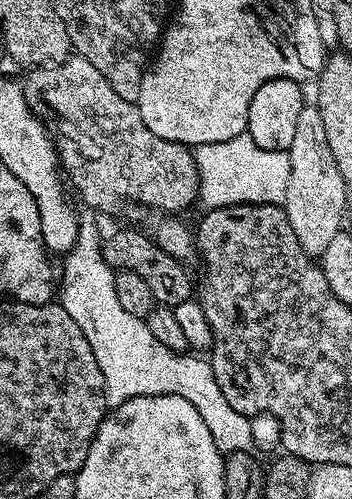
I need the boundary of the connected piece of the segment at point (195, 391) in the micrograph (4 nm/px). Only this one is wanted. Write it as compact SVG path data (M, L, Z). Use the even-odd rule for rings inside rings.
M82 218L77 224L77 240L71 250L64 256L65 268L59 271L59 302L67 313L75 320L75 325L83 329L83 337L87 337L87 345L91 345L91 353L95 353L95 361L99 361L101 372L105 378L105 394L110 404L116 405L131 397L144 395L178 395L195 405L207 421L211 429L211 437L222 453L230 451L249 451L252 448L253 435L249 432L250 416L239 413L227 405L227 397L219 389L215 381L212 362L208 358L198 357L193 353L182 353L167 349L160 341L155 341L151 329L147 329L145 320L127 313L123 305L119 305L119 297L115 297L115 271L105 262L103 235L91 220Z

